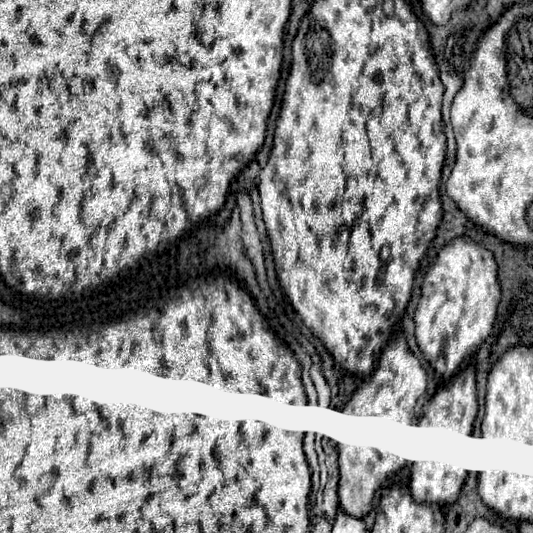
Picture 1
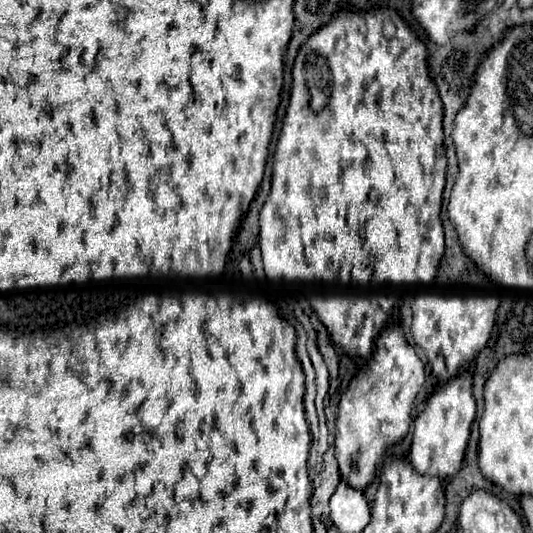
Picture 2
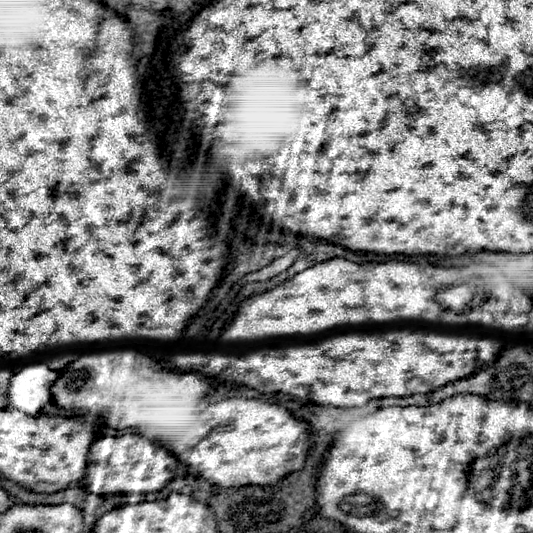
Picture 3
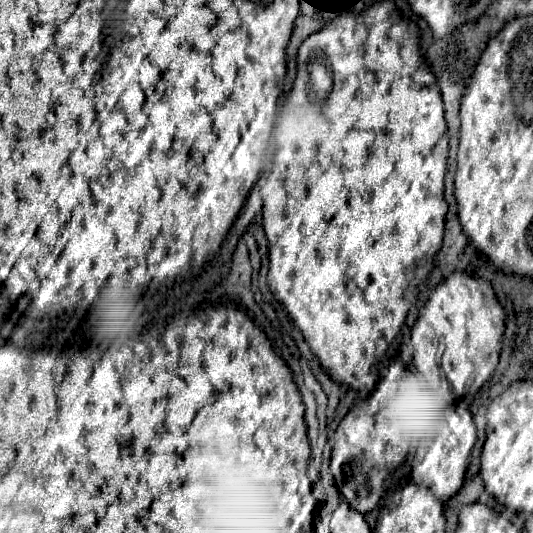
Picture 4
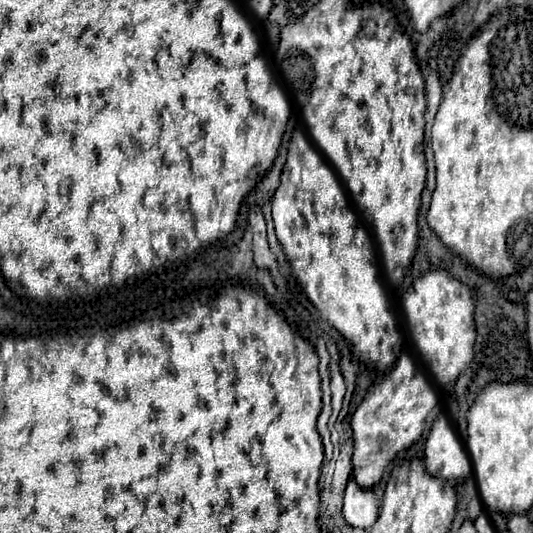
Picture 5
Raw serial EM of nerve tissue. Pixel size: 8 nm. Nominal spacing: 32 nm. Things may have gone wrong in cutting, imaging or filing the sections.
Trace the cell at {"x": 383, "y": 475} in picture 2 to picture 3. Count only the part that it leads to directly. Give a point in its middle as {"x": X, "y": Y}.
{"x": 49, "y": 456}

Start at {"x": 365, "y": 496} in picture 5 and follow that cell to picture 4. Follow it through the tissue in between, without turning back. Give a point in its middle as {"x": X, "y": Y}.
{"x": 350, "y": 531}

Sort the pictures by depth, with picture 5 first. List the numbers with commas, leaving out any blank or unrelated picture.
5, 1, 2, 3, 4

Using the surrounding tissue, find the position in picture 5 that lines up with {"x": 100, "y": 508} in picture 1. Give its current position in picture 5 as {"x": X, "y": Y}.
{"x": 110, "y": 478}

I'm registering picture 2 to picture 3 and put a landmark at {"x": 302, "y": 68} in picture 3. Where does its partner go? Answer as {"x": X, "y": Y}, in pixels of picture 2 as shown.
{"x": 78, "y": 206}

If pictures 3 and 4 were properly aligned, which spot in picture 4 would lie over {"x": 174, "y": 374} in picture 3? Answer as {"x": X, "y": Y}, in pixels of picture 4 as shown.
{"x": 376, "y": 386}

